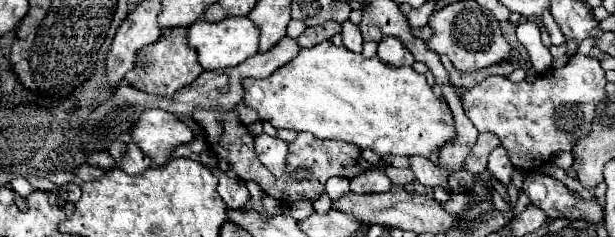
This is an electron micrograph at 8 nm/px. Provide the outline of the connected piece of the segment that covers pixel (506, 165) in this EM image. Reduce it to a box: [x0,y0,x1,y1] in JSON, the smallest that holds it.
[488,146,514,186]

